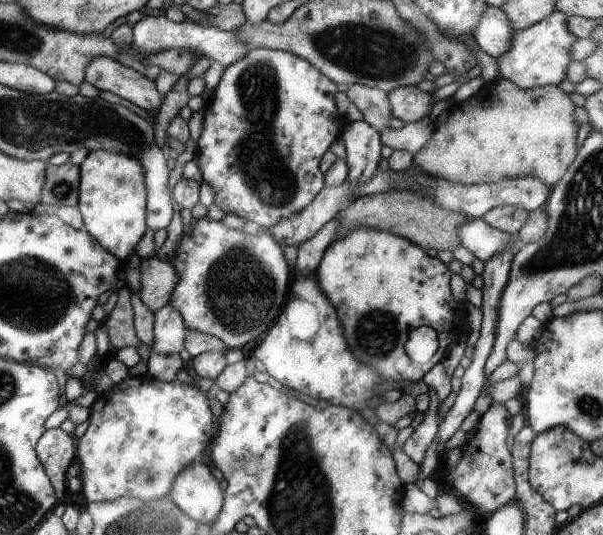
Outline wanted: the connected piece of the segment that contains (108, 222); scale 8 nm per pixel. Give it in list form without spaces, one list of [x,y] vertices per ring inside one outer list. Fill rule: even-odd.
[[[99,150],[89,152],[81,167],[81,187],[78,190],[78,210],[84,230],[93,236],[119,261],[126,262],[136,252],[141,238],[149,229],[146,226],[145,171],[133,156]]]

